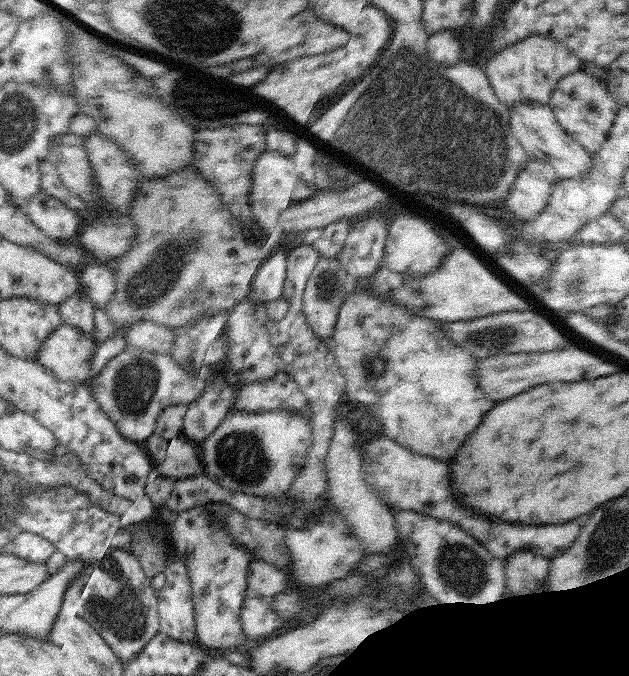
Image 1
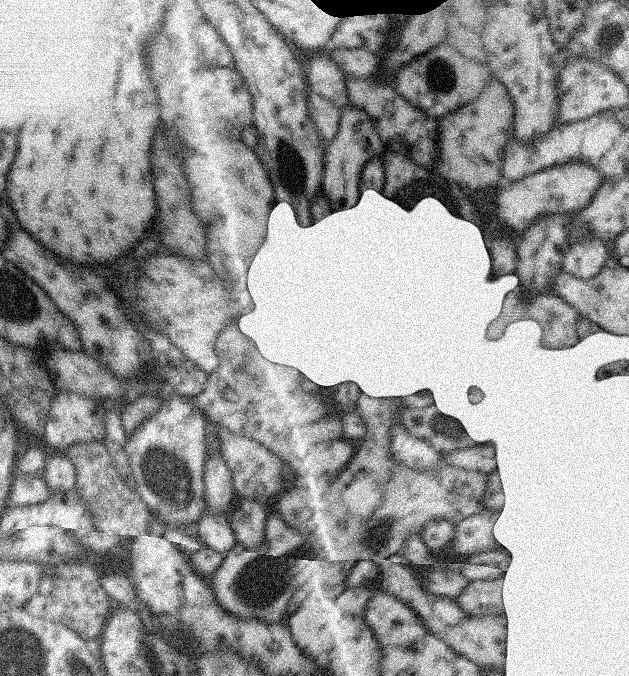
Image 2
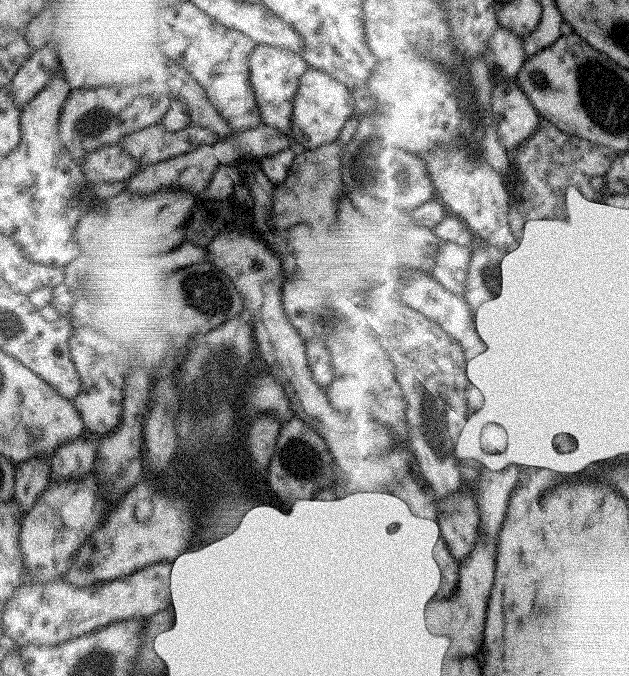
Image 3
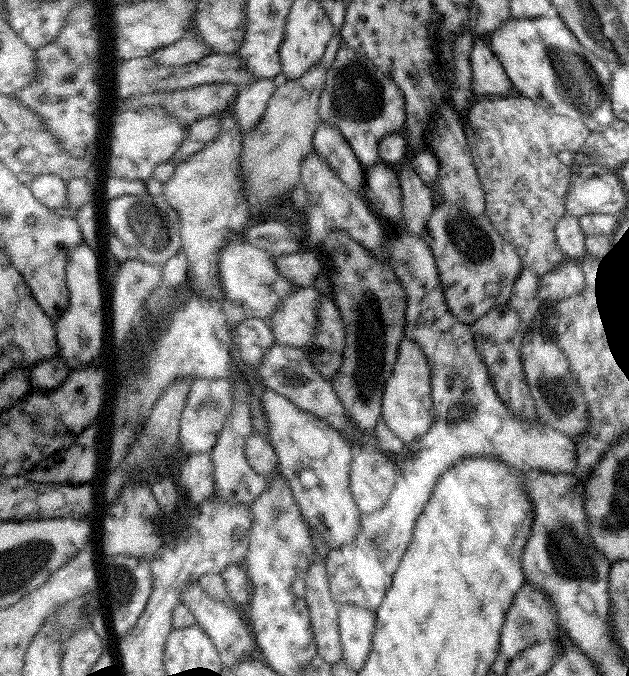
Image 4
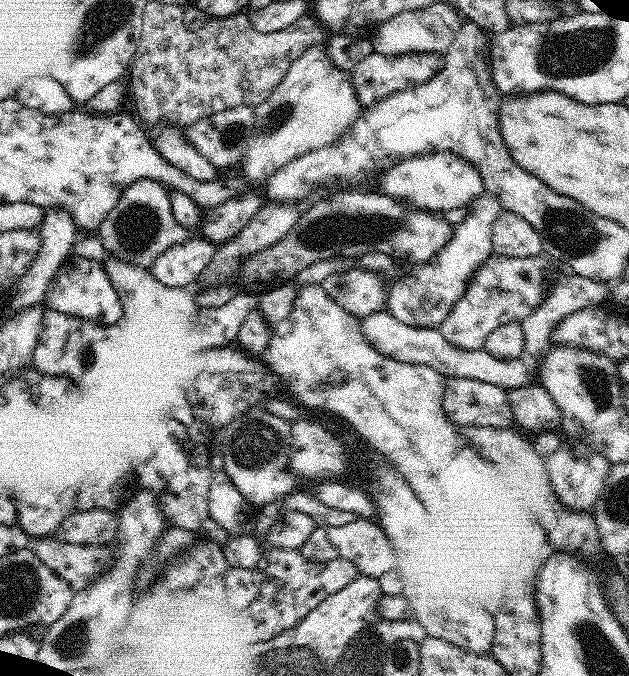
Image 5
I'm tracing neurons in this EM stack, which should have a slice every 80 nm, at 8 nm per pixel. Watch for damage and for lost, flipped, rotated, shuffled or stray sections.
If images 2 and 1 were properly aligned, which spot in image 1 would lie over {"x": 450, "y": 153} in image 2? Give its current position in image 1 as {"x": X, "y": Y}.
{"x": 519, "y": 107}

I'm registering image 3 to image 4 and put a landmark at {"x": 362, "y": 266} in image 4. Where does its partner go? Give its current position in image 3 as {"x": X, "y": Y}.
{"x": 409, "y": 321}

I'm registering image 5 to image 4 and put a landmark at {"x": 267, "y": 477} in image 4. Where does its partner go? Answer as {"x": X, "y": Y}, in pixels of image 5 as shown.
{"x": 528, "y": 338}

